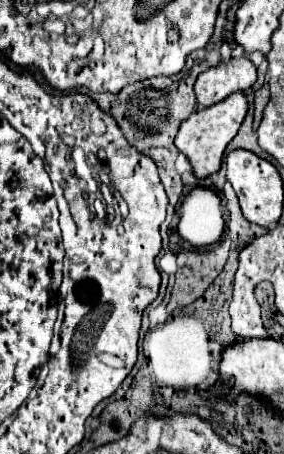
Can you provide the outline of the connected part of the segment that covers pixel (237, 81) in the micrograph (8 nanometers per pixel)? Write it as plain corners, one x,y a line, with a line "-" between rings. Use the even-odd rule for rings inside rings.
231,58
231,62
221,62
215,68
199,74
195,82
197,104
207,108
213,106
235,92
251,88
257,80
257,68
249,58

